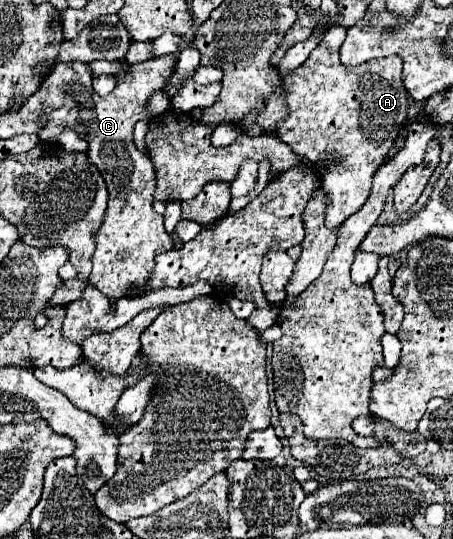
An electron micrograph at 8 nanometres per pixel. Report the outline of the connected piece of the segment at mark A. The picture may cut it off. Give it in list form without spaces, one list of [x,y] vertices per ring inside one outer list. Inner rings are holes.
[[[330,27],[320,39],[318,47],[310,53],[310,57],[282,83],[288,117],[278,121],[276,135],[300,157],[306,157],[312,163],[320,163],[322,159],[338,157],[338,165],[328,165],[322,189],[326,191],[326,227],[338,231],[340,225],[354,215],[362,203],[368,199],[372,175],[386,161],[386,153],[402,127],[402,121],[408,117],[408,91],[402,85],[402,57],[390,55],[386,59],[370,59],[358,67],[344,67],[338,57],[338,49],[344,41],[344,27]]]

